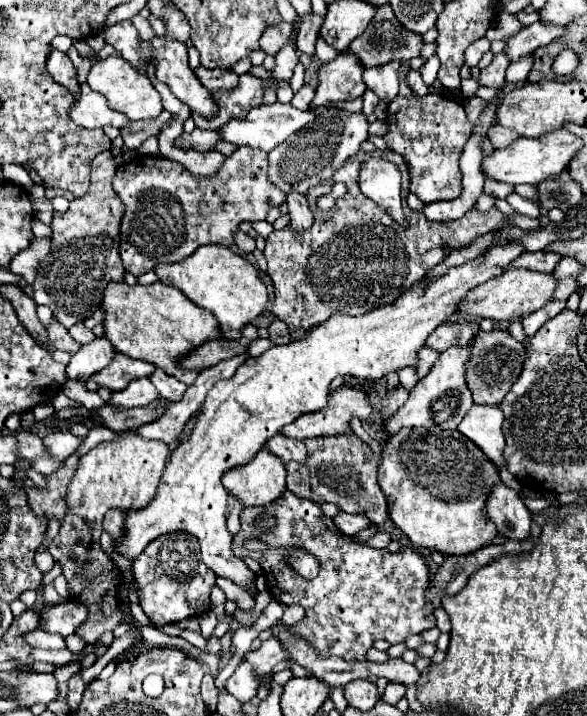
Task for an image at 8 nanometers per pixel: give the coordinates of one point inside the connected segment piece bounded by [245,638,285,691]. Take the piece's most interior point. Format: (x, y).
(264, 659)

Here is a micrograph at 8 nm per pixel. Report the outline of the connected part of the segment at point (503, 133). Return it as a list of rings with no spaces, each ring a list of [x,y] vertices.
[[[497,124],[497,126],[493,126],[491,130],[489,130],[489,140],[491,140],[491,144],[493,144],[493,148],[507,148],[509,144],[513,144],[515,140],[519,138],[519,134],[515,132],[515,130],[509,130],[509,128],[503,128],[501,124]]]

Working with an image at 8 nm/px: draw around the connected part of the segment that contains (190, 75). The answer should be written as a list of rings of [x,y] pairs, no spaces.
[[[155,36],[151,40],[153,46],[153,60],[157,60],[157,80],[161,80],[163,84],[169,86],[169,90],[183,102],[189,106],[191,112],[199,112],[199,116],[215,116],[215,100],[211,100],[211,92],[197,80],[195,72],[191,70],[189,62],[187,62],[187,48],[183,42],[171,42],[165,38]]]

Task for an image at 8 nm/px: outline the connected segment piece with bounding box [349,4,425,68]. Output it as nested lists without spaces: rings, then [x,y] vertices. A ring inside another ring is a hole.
[[[383,4],[383,6],[377,8],[377,14],[371,20],[371,24],[367,26],[367,30],[351,42],[349,50],[355,52],[361,58],[363,66],[371,68],[371,66],[381,66],[381,64],[393,62],[393,60],[411,60],[411,58],[417,58],[421,54],[423,46],[425,46],[423,36],[415,34],[415,32],[407,32],[407,28],[403,28],[403,24],[397,22],[391,4]]]

